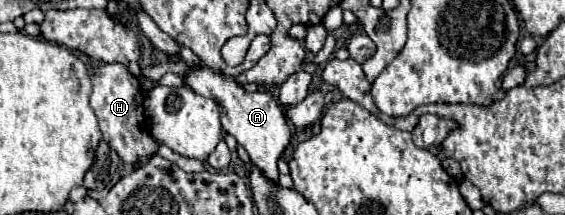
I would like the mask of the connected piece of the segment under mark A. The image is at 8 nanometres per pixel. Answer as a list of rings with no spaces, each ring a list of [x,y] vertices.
[[[207,66],[193,68],[191,74],[187,76],[187,84],[197,94],[217,102],[217,106],[221,110],[221,124],[223,124],[225,132],[231,134],[249,152],[253,166],[257,166],[269,182],[277,184],[277,180],[279,180],[277,160],[283,154],[283,150],[287,148],[287,144],[291,140],[291,132],[289,132],[289,124],[285,120],[285,112],[273,100],[273,96],[267,90],[247,94],[243,90],[243,86],[237,84],[233,78],[227,80],[227,78],[223,78],[223,74],[213,72]]]

